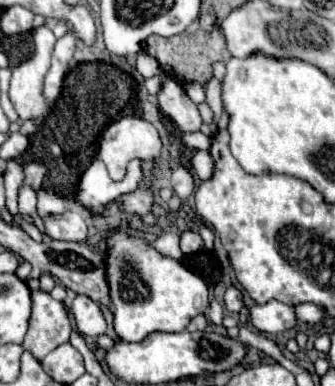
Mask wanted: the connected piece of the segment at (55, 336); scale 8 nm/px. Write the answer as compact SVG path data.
M33 292L33 314L23 348L43 360L51 350L67 342L69 334L71 322L63 302L53 300L47 292Z

